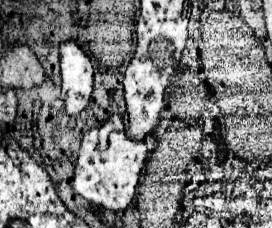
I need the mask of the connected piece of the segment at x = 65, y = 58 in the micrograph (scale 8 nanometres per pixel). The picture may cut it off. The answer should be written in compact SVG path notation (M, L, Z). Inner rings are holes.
M66 40L60 44L60 78L62 78L62 100L70 116L80 114L92 94L92 62L76 44Z

